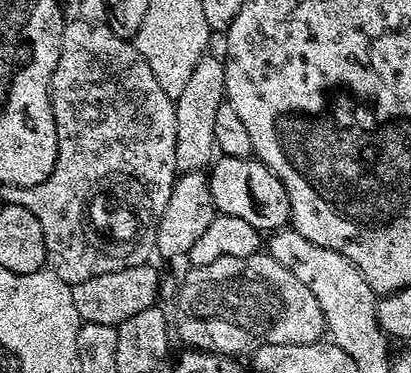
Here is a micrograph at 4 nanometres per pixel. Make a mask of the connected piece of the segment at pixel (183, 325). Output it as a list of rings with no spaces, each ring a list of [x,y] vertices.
[[[267,252],[251,256],[223,256],[212,264],[186,269],[185,283],[177,290],[177,307],[171,310],[175,334],[182,338],[191,350],[205,350],[209,354],[252,356],[260,346],[271,344],[311,344],[322,341],[325,329],[325,313],[315,300],[315,292],[307,282],[299,280],[295,272],[283,268]]]

